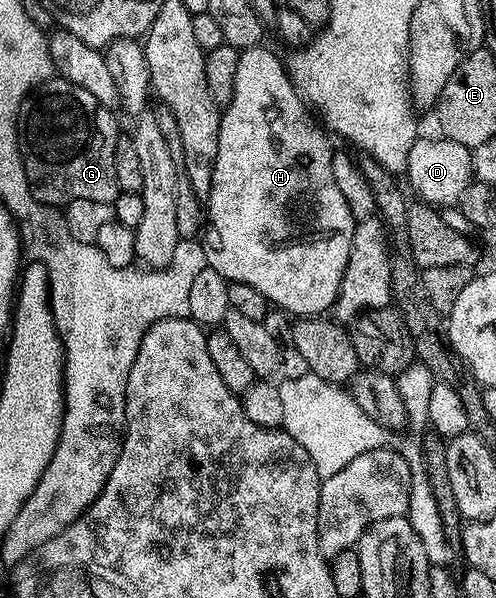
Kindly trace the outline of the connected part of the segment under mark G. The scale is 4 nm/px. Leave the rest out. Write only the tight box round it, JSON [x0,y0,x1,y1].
[17,75,119,207]

